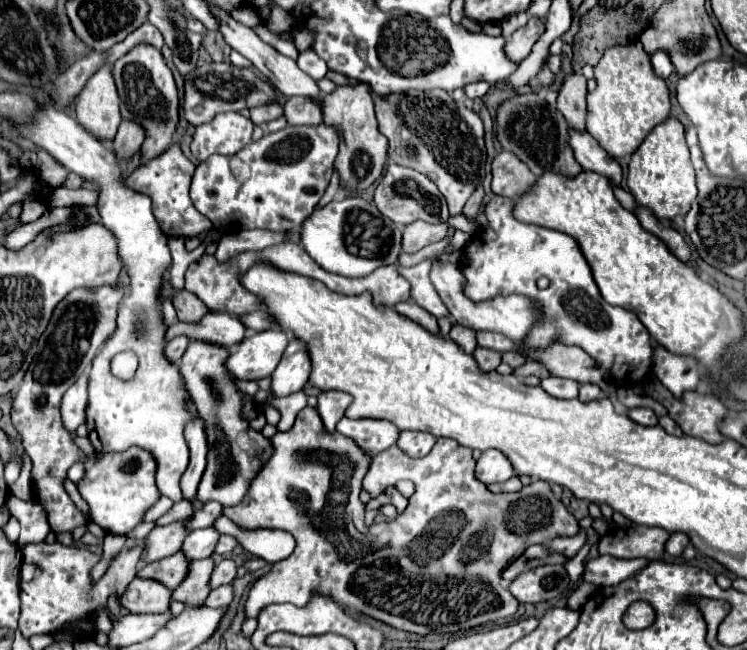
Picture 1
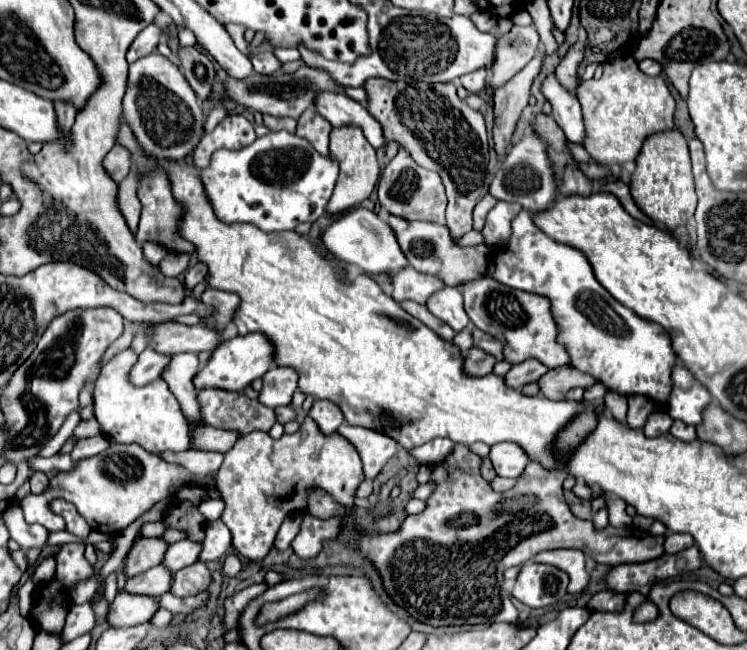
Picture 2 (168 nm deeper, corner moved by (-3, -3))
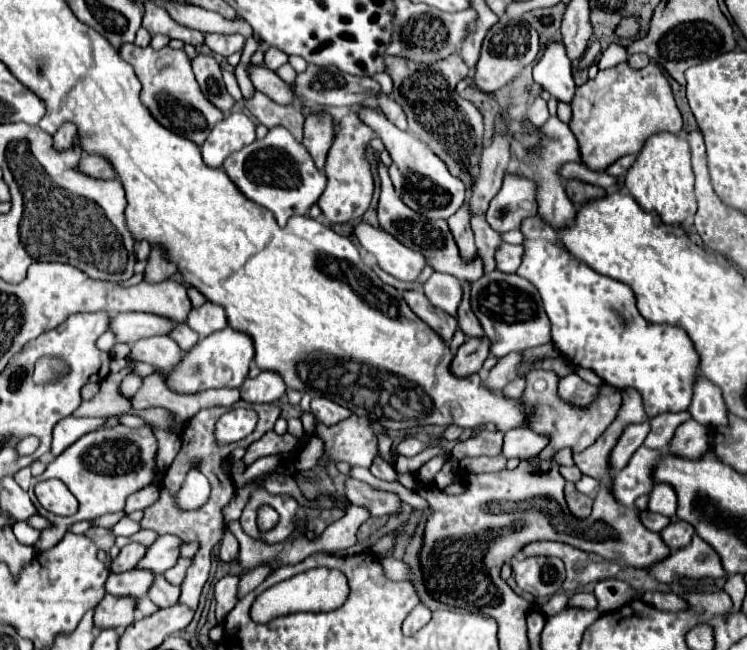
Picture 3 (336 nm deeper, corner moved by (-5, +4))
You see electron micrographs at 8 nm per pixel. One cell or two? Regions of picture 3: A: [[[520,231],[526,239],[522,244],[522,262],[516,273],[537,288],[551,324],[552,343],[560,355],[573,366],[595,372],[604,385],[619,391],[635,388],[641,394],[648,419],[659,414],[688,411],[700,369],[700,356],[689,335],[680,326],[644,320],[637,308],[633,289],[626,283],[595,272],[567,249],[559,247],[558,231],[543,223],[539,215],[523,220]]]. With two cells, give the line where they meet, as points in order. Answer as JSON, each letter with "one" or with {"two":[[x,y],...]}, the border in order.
{"A":"one"}

